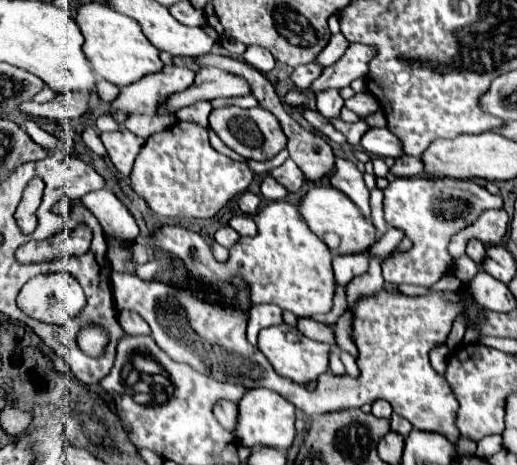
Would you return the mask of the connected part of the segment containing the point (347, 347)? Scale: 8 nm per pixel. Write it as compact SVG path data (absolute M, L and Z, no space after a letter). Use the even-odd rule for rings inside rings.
M346 309L338 321L334 325L328 325L332 331L334 331L334 337L336 337L336 345L342 349L342 351L348 351L354 359L358 359L358 349L356 349L356 343L352 339L352 313Z

